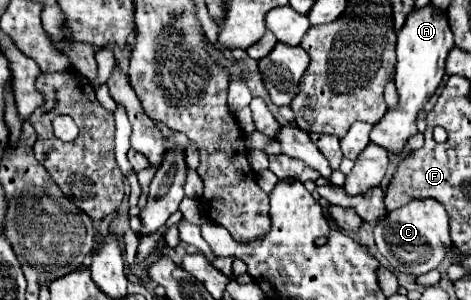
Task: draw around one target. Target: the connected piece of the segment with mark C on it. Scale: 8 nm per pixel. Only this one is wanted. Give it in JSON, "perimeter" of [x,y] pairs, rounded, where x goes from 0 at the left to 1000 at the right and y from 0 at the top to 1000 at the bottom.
{"perimeter":[[[921,663],[875,670],[866,690],[849,690],[849,703],[824,710],[820,730],[798,750],[794,790],[803,843],[815,857],[820,883],[837,903],[879,923],[926,897],[947,857],[947,830],[960,823],[951,710],[943,703],[943,683],[921,677]]]}

